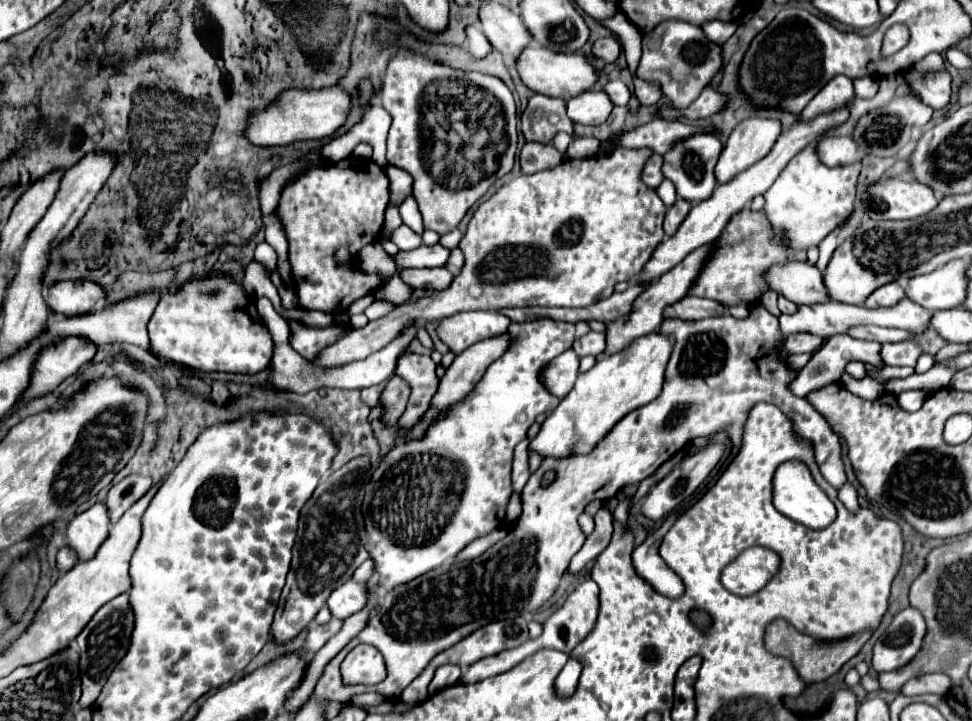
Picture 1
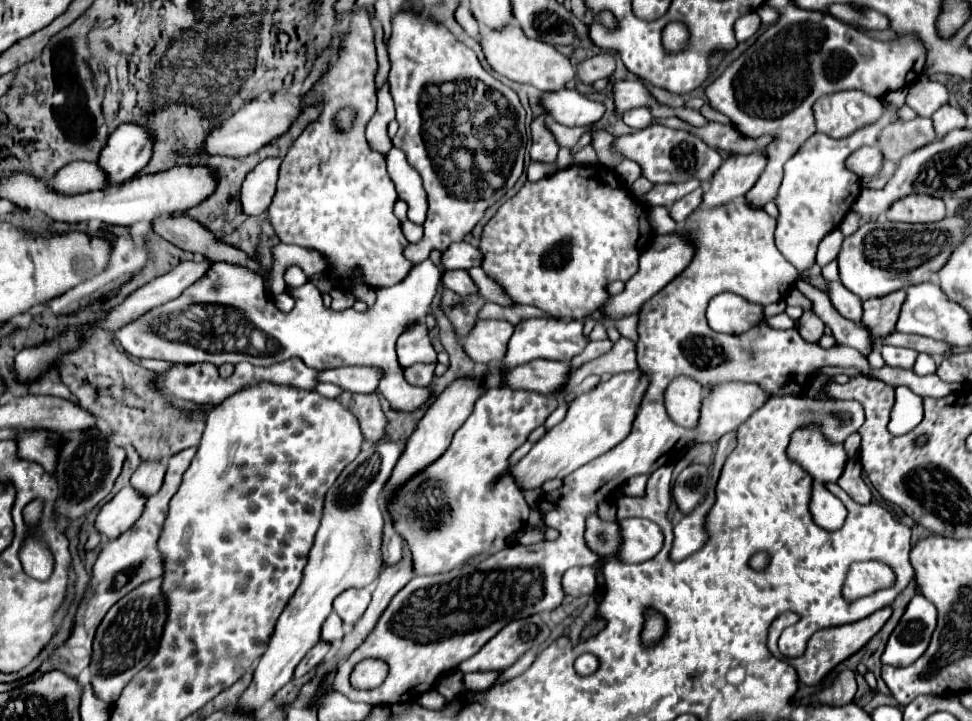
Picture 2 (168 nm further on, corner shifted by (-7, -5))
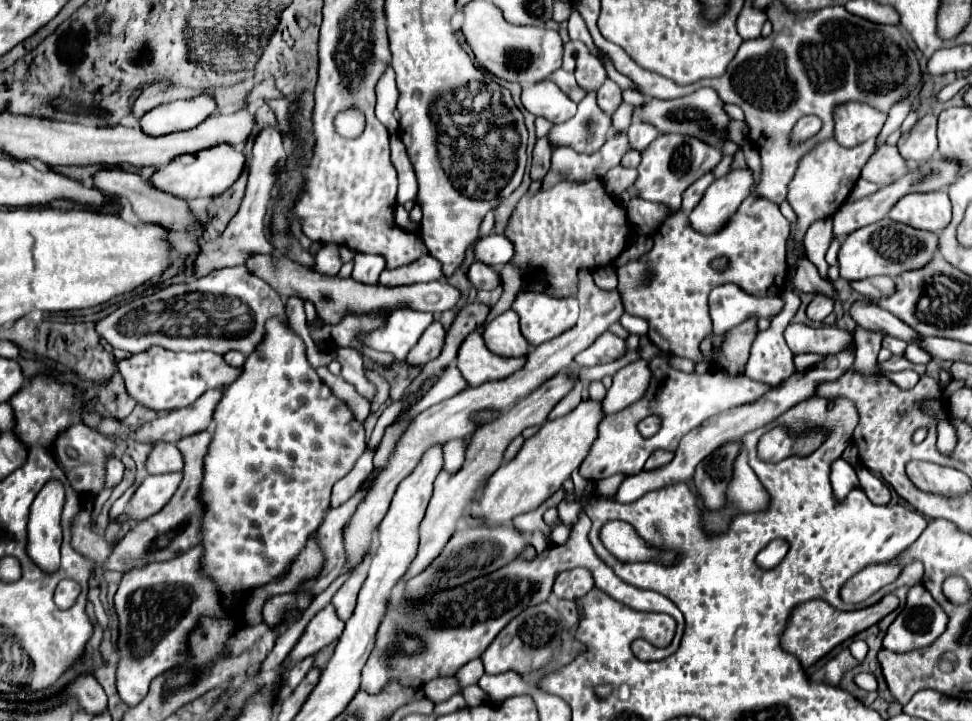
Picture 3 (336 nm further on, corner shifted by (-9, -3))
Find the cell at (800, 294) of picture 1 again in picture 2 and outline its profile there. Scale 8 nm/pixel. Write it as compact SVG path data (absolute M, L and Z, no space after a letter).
M827 282L827 288L823 288L825 292L829 292L829 300L833 300L833 306L837 308L837 312L841 312L841 316L859 322L861 320L861 300L851 294L849 290L843 288L841 282Z

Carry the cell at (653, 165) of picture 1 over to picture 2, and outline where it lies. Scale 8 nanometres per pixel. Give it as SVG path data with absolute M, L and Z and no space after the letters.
M623 160L619 166L617 166L617 176L627 184L627 186L631 186L637 178L641 178L641 166L637 164L637 162L633 162L633 160Z

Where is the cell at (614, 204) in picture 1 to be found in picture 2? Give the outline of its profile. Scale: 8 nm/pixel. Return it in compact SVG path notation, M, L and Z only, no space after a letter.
M579 166L559 170L537 182L525 182L523 188L509 198L495 216L485 224L477 248L485 252L481 268L485 274L503 284L507 296L515 304L537 306L555 318L581 320L599 310L609 298L609 284L629 280L639 268L639 256L651 240L649 210L639 204L633 194L615 178L613 170L603 166Z

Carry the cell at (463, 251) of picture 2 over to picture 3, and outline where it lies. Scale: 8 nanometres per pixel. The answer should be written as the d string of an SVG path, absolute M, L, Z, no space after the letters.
M491 234L477 242L475 256L479 262L489 266L503 266L515 256L515 248L513 242L505 238L505 234Z

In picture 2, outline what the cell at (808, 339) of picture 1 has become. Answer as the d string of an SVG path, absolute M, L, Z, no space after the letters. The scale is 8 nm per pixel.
M805 312L799 320L799 334L805 342L817 344L821 340L821 336L825 334L825 324L817 318L817 314Z

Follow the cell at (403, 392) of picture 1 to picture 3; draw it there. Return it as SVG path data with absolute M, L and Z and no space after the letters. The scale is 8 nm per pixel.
M431 322L431 326L427 326L427 330L421 334L419 342L409 350L407 362L411 366L423 366L429 360L437 358L443 346L443 338L445 338L445 330L441 322Z

